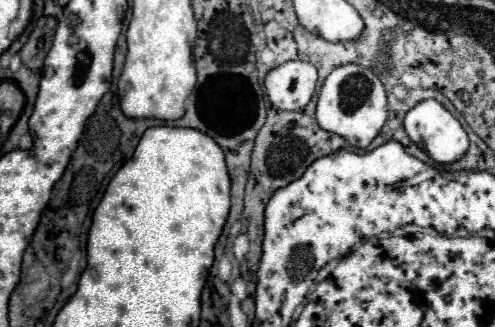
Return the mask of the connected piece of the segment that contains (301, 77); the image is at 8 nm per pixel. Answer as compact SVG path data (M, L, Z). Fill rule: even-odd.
M286 61L268 71L264 87L276 109L302 109L316 91L316 67L306 61Z

